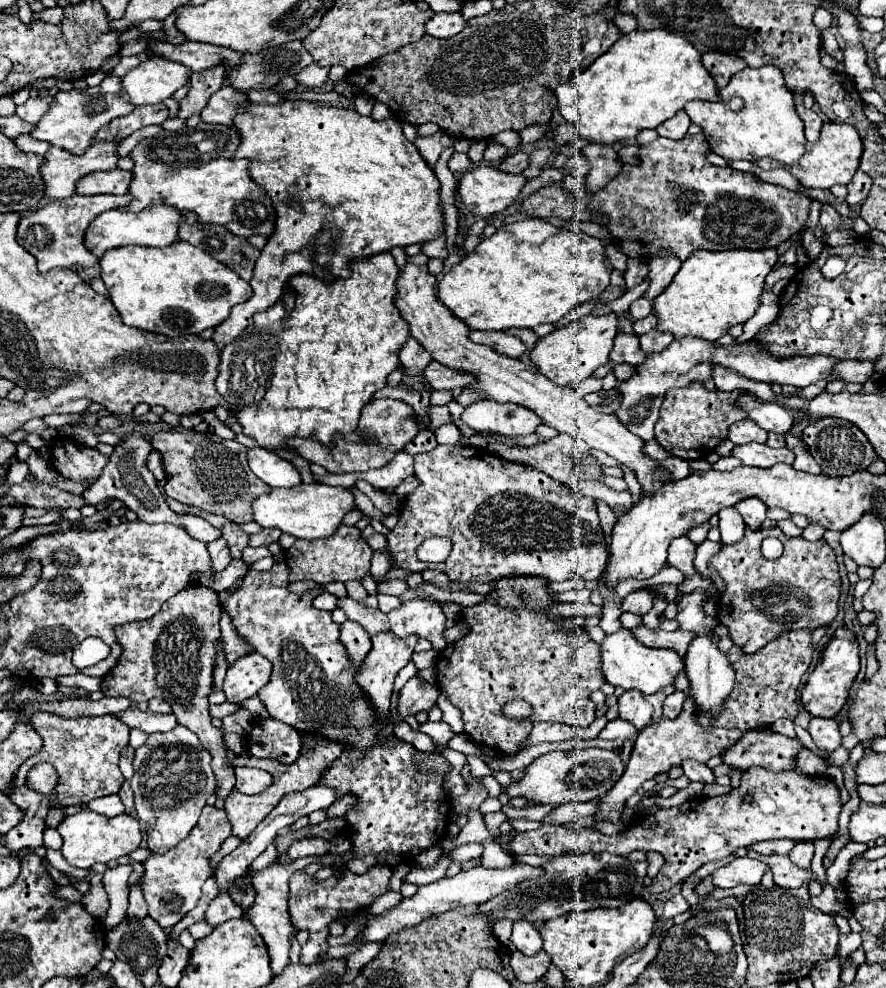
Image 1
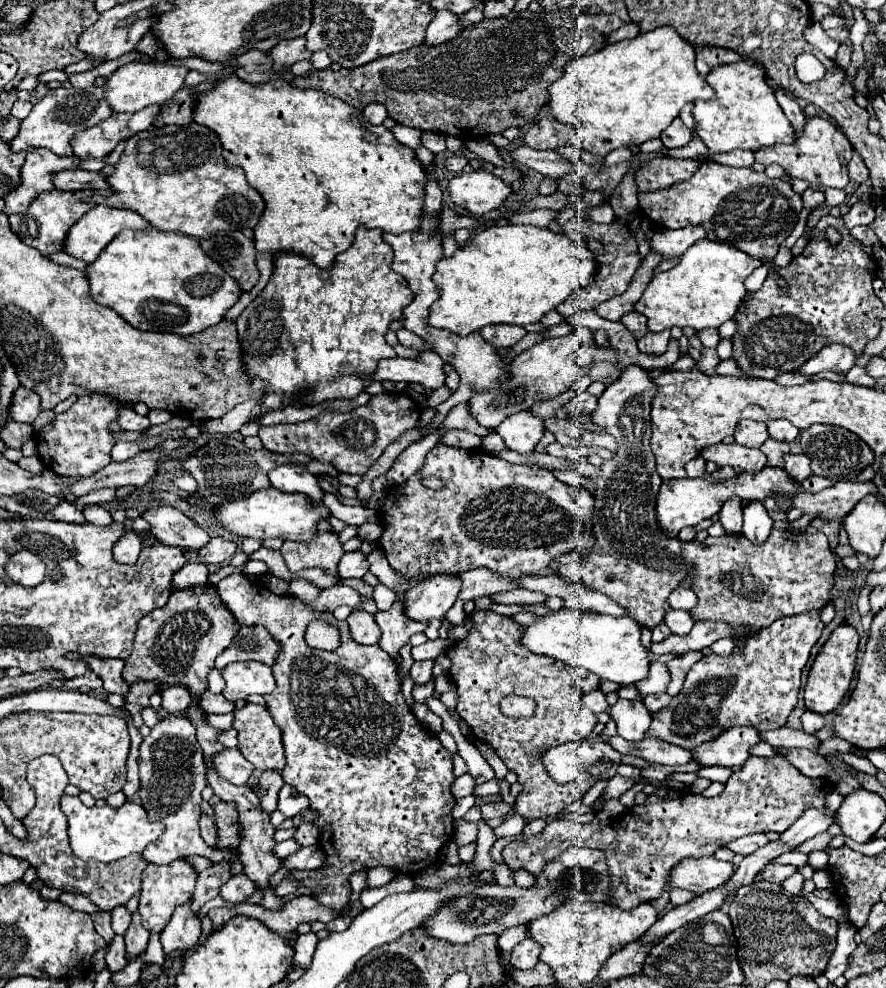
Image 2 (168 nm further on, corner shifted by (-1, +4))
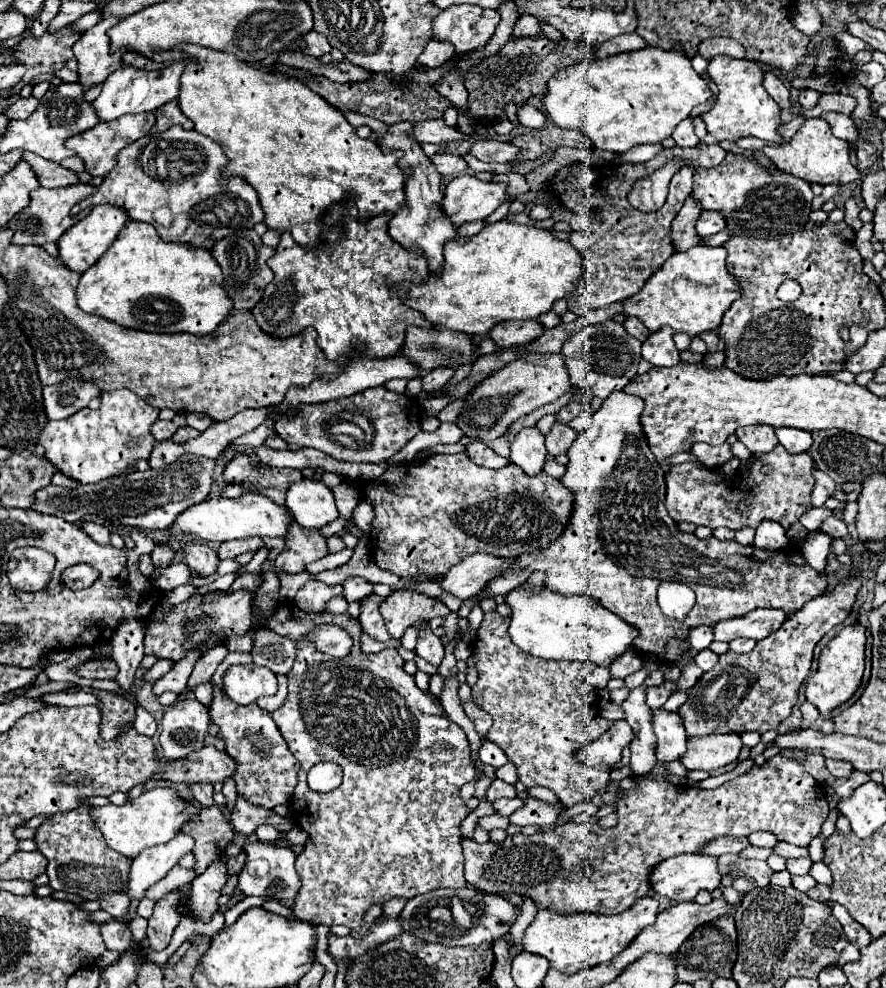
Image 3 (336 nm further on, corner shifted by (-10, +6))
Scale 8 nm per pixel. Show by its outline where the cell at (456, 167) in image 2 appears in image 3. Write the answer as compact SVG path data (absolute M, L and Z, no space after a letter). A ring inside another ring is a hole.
M438 152L430 156L430 160L440 174L464 174L468 168L460 156L454 156L450 152Z

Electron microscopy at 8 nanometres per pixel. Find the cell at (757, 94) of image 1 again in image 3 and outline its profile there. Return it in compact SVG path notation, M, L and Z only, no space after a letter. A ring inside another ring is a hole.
M716 56L708 64L708 76L718 86L718 98L716 104L700 114L700 118L706 124L708 134L714 140L740 140L744 136L756 136L768 142L780 142L778 126L780 126L780 106L768 96L768 92L762 88L762 68L760 64L752 60L738 60L730 56Z

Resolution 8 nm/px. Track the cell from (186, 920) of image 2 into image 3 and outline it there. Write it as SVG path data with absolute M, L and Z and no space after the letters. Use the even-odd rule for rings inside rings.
M222 850L218 854L218 858L208 866L208 870L192 880L188 910L194 914L196 920L202 920L202 922L210 920L210 916L218 910L220 890L224 888L224 884L228 880L226 862L228 862L228 858Z

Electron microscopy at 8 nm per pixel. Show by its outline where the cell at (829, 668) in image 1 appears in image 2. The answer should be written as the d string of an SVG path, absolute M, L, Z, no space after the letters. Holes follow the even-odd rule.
M841 624L839 628L833 630L833 634L823 644L821 652L817 654L817 658L809 670L809 678L807 678L807 686L805 686L805 694L803 694L807 710L817 712L817 714L829 714L841 704L841 700L853 680L855 662L857 662L857 644L859 644L859 634L853 626Z

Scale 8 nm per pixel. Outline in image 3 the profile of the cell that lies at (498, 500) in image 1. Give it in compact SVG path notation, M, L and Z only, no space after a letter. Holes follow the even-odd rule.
M434 454L428 456L426 460L416 460L416 462L408 462L408 464L398 464L398 466L390 466L382 476L366 480L358 486L360 490L360 500L370 500L374 506L374 520L372 520L372 532L370 532L370 552L374 562L388 572L394 572L400 578L406 576L420 576L420 574L430 574L430 576L444 576L454 564L458 564L462 558L466 558L468 554L474 552L486 552L486 554L494 554L494 556L502 556L502 558L516 558L520 554L526 552L536 552L538 548L546 548L552 540L556 540L556 536L562 534L566 520L570 518L572 512L572 504L574 504L574 496L570 496L570 492L566 492L566 488L562 488L562 482L558 478L550 478L546 472L538 474L538 476L526 476L518 466L508 464L500 470L490 470L490 468L482 468L476 466L466 454Z

